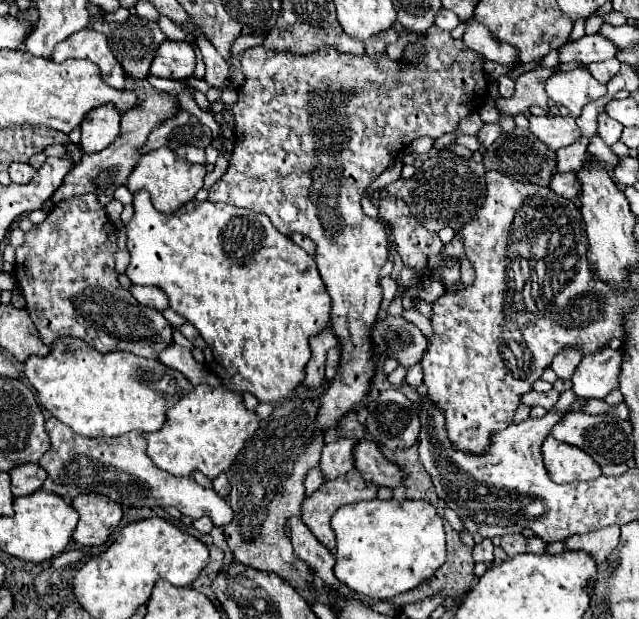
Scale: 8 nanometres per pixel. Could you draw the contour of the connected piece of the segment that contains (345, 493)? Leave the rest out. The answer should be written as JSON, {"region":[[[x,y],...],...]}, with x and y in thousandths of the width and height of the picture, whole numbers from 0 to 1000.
{"region":[[[548,759],[545,766],[538,769],[529,769],[523,775],[513,775],[501,792],[495,792],[488,801],[476,805],[473,811],[473,840],[476,847],[488,856],[488,863],[516,889],[526,885],[526,869],[523,869],[523,856],[516,850],[516,837],[520,830],[538,817],[538,814],[548,814],[548,811],[563,811],[563,808],[582,808],[588,805],[588,795],[592,795],[592,785],[588,782],[579,782],[573,775],[567,775],[567,769],[560,766],[560,759]]]}

